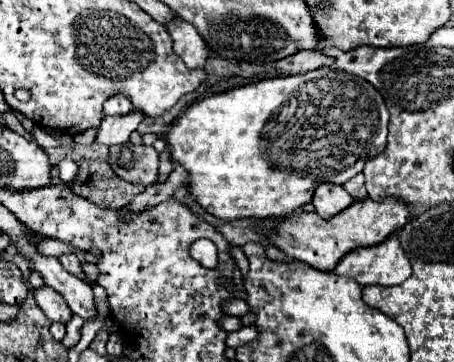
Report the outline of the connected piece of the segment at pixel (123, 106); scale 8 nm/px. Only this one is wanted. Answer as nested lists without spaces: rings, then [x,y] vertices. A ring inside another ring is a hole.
[[[116,93],[116,95],[108,97],[106,103],[104,103],[104,113],[106,115],[124,115],[124,113],[130,113],[130,111],[132,111],[132,103],[122,93]]]

